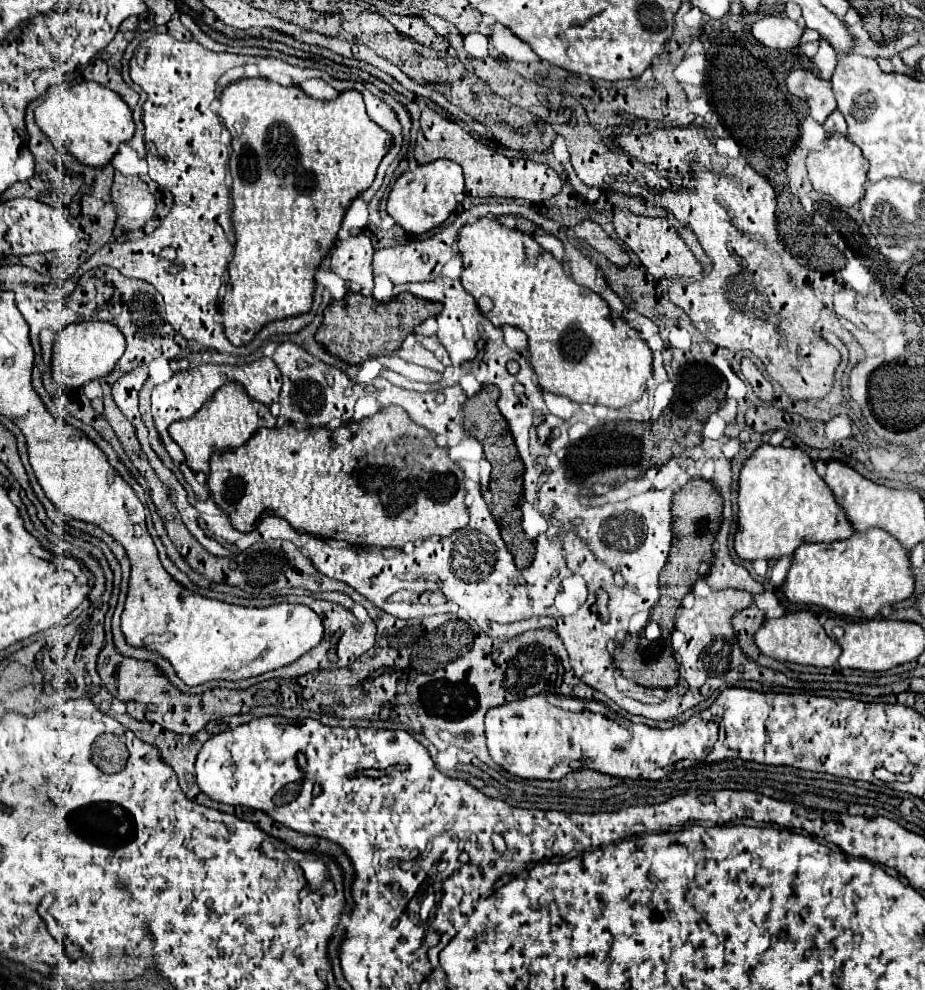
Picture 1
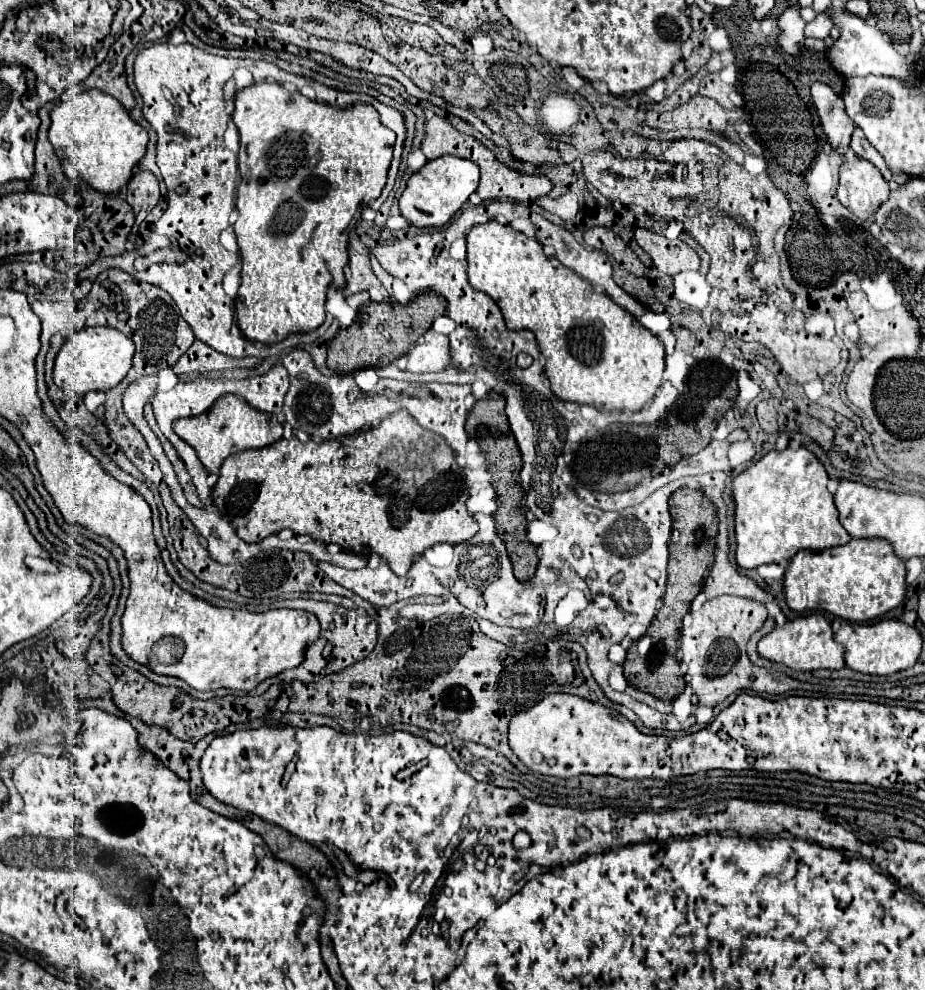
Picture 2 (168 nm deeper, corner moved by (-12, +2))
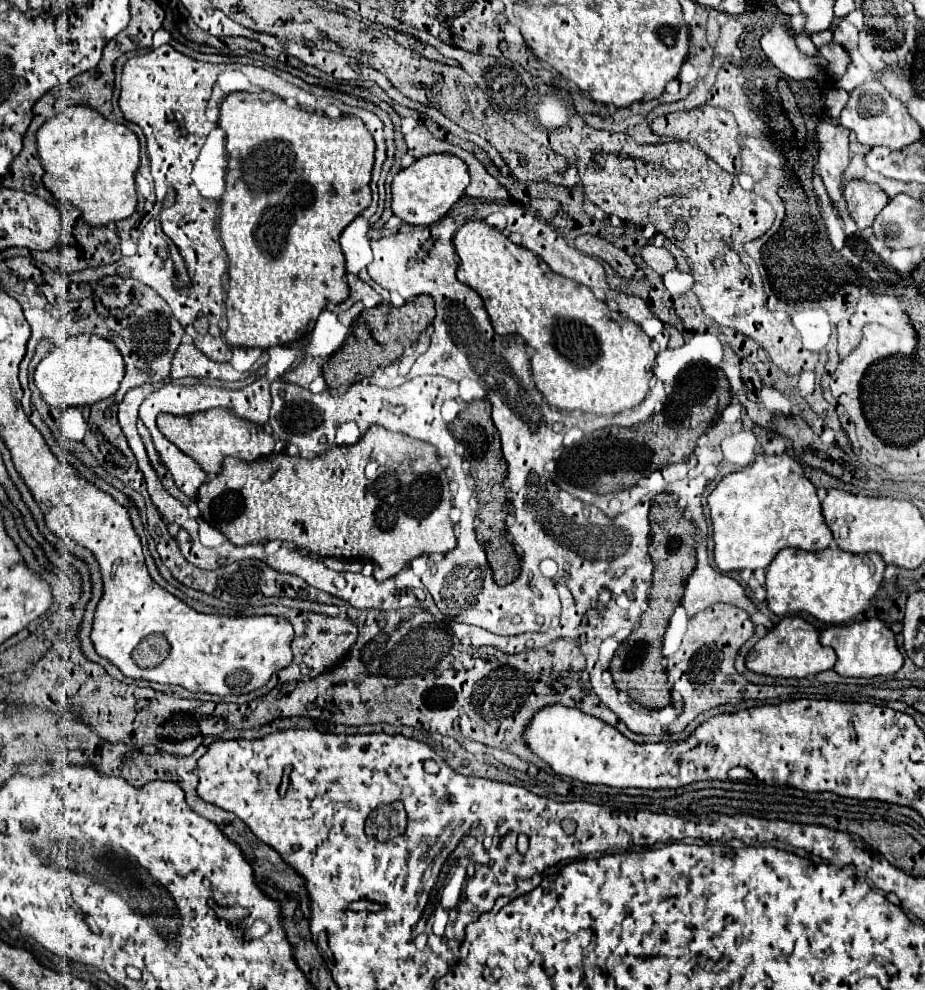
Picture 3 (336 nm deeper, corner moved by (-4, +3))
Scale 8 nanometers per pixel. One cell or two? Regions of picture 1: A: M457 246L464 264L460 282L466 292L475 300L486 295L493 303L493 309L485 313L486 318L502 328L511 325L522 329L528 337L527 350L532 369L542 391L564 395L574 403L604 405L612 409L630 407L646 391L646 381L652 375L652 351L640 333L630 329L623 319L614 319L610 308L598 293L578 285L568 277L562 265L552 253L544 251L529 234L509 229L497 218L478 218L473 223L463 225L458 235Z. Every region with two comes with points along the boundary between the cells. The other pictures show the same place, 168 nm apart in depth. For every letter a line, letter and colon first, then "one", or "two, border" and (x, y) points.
A: one

